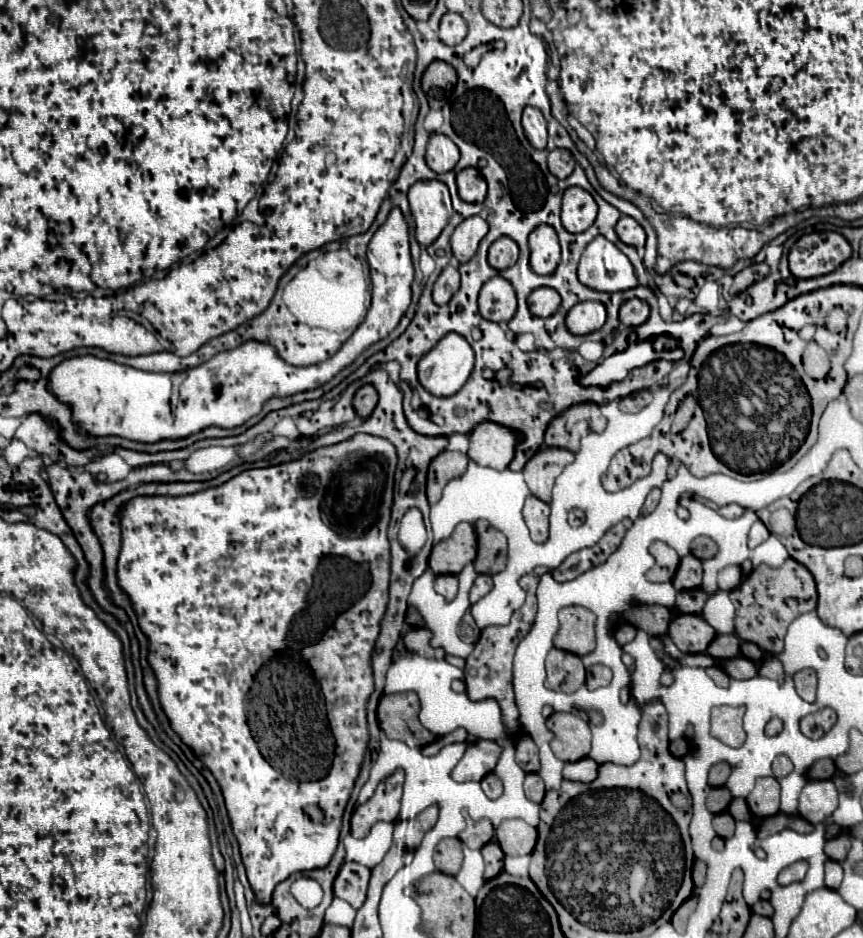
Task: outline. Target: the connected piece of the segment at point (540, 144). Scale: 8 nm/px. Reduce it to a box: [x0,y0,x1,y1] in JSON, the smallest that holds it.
[523,107,547,149]

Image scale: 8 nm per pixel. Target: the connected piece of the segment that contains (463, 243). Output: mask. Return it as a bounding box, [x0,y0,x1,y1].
[451,215,487,263]

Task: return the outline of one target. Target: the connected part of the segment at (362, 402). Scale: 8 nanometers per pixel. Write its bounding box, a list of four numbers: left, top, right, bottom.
[353,385,377,417]

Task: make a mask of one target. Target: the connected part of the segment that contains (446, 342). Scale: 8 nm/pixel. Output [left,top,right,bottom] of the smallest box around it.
[417,333,475,397]

